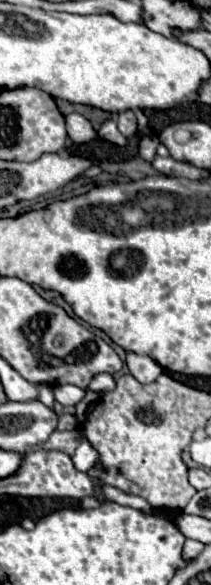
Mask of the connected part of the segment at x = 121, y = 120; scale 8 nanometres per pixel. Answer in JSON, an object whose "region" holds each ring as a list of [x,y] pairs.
{"region":[[[134,111],[118,113],[118,129],[124,137],[130,137],[130,135],[136,133],[136,115],[134,115]]]}

